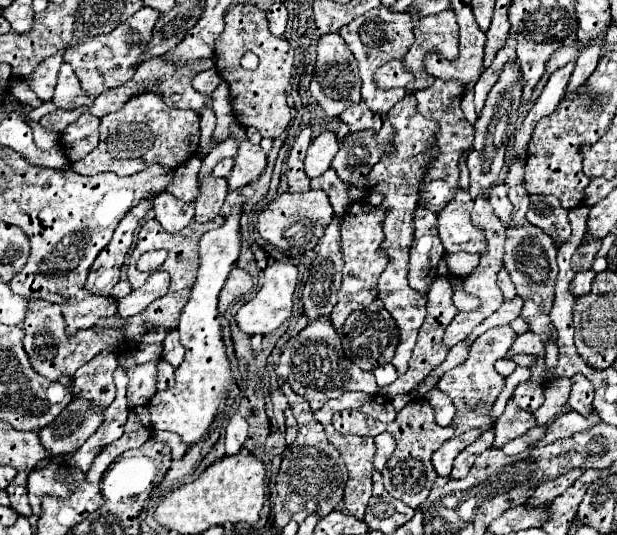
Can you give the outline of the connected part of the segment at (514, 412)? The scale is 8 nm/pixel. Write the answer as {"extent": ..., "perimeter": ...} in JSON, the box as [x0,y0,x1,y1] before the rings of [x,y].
{"extent":[494,400,536,448],"perimeter":[[[512,400],[506,404],[504,414],[498,418],[494,432],[496,432],[496,440],[494,440],[494,448],[502,448],[508,440],[522,436],[524,432],[528,432],[532,426],[536,426],[534,422],[534,414],[532,412],[524,412],[522,408],[518,408]]]}

